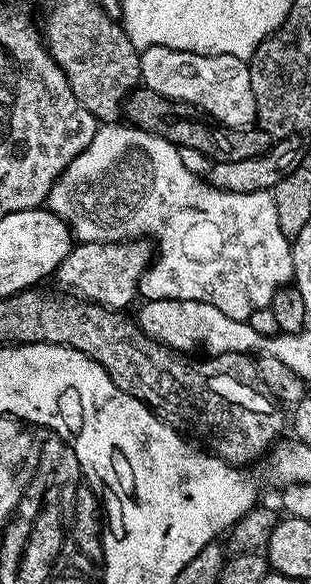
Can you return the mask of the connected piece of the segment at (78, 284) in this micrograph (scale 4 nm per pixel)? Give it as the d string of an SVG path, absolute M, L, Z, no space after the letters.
M144 238L124 243L77 243L55 272L55 280L66 292L101 307L128 308L128 303L138 294L138 283L155 258L155 251Z

